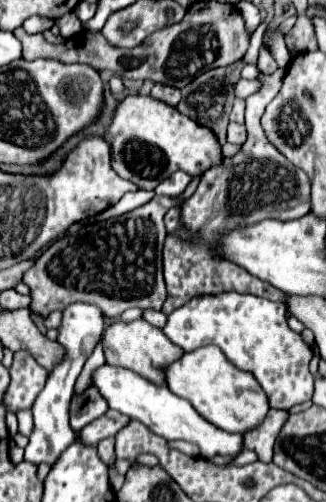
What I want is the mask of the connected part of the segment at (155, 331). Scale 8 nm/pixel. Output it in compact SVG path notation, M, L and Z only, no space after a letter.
M142 318L134 320L134 322L122 322L122 320L112 322L102 336L102 348L104 348L104 356L106 356L108 364L134 370L136 374L140 374L146 380L160 384L160 386L166 386L162 368L168 366L170 362L176 362L176 358L180 358L184 354L176 344L172 344L164 336L164 332L160 328L154 328L152 324L148 324Z

